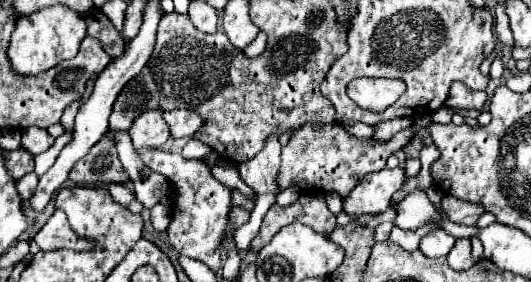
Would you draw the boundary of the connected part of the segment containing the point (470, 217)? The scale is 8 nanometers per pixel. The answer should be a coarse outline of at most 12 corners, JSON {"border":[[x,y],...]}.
{"border":[[442,196],[442,210],[450,222],[476,226],[484,212],[454,196]]}

